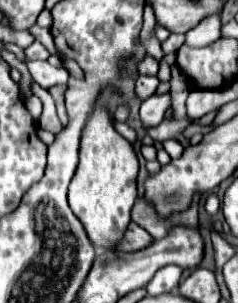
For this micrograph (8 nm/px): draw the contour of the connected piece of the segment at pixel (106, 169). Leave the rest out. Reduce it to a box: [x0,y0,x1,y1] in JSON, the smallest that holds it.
[68,106,138,250]

